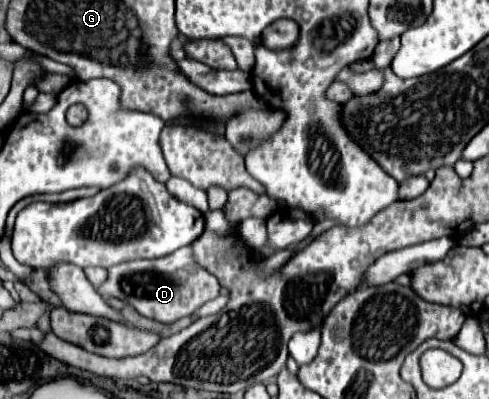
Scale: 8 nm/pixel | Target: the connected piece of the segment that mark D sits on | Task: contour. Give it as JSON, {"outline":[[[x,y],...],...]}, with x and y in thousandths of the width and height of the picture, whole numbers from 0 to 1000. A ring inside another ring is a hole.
{"outline":[[[376,617],[348,642],[270,652],[221,672],[221,707],[200,732],[270,762],[299,797],[323,807],[360,807],[376,792],[393,792],[425,752],[438,752],[450,737],[450,707],[401,657],[393,617]]]}

